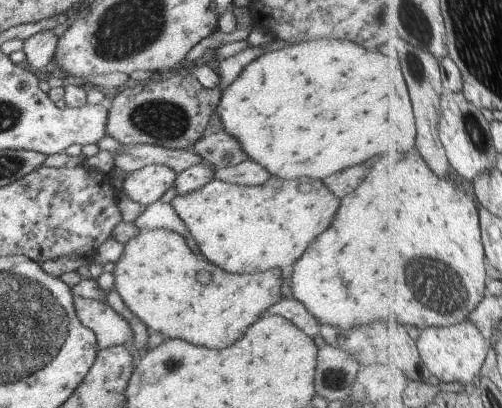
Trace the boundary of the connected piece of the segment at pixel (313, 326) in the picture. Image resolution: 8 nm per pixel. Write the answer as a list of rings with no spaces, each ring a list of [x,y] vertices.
[[[293,297],[291,299],[280,299],[276,304],[272,304],[270,308],[266,308],[259,317],[263,317],[266,314],[284,317],[311,339],[315,336],[320,336],[319,323],[304,308],[304,305]]]

